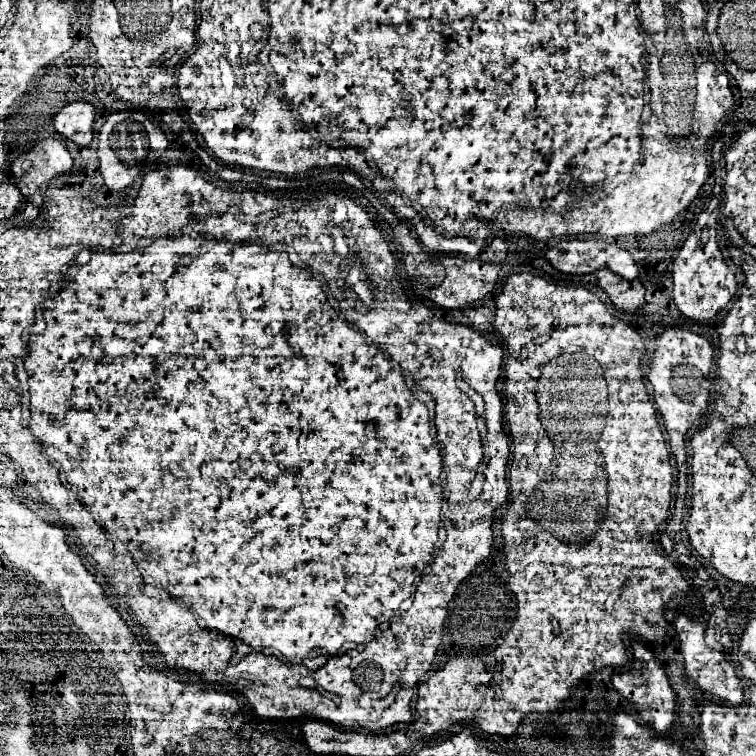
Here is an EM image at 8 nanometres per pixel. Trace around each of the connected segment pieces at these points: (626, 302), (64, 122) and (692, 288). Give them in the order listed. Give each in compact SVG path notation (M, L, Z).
M607 268L597 270L595 278L597 278L597 286L607 292L609 300L617 310L633 312L645 304L645 298L643 298L645 288L639 280L623 280L615 272L607 272Z
M71 102L53 116L53 126L59 134L79 146L89 146L93 138L95 108L89 102Z
M703 212L701 220L707 220L705 228L708 228L708 242L705 246L701 245L700 236L703 228L699 223L690 232L687 240L679 252L679 256L673 262L673 300L677 308L691 320L711 320L721 308L725 308L731 298L735 296L737 290L737 280L727 262L721 256L718 240L716 237L716 226L718 223L718 213Z

